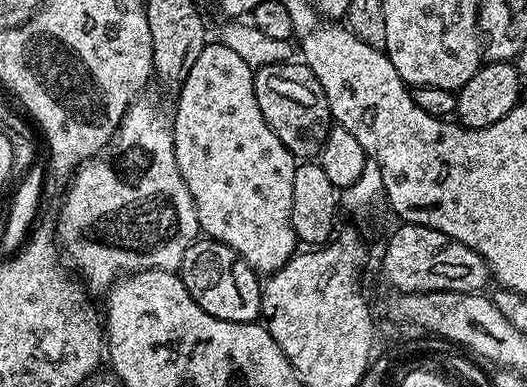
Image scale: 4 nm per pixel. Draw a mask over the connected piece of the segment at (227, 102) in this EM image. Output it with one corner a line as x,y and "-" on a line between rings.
209,42
202,53
198,53
198,61
190,65
186,81
175,99
176,111
172,115
174,153
178,169
186,181
186,189
190,189
190,197
194,197
201,232
237,251
257,273
282,269
282,265
286,265
286,261
290,261
298,251
296,230
292,224
294,173
298,160
288,152
286,145
282,145
282,141
278,141
274,129
266,125
262,109
258,109
254,68
246,65
246,61
242,61
242,57
238,57
238,53
224,42

